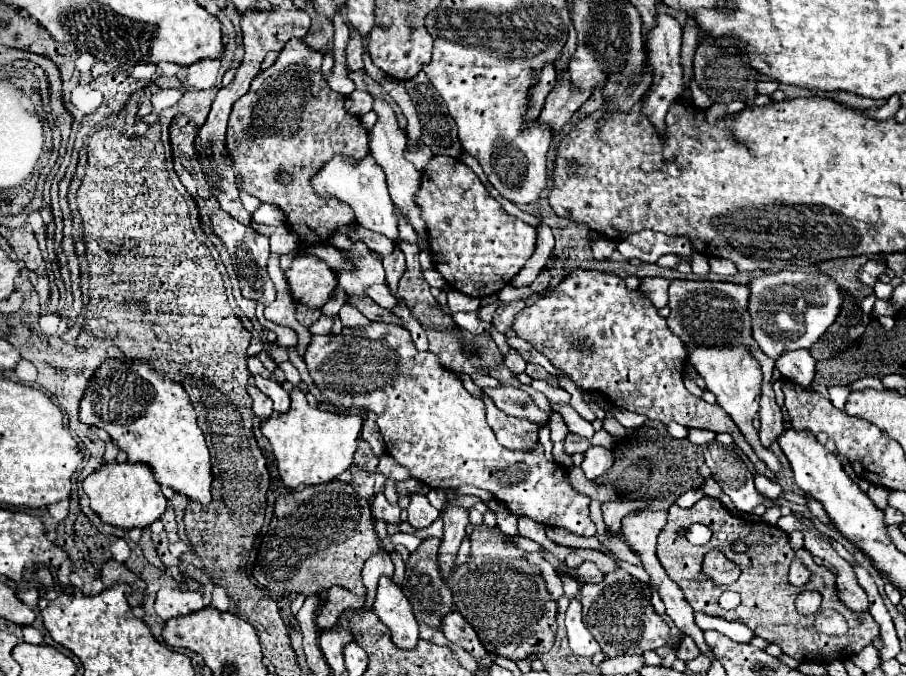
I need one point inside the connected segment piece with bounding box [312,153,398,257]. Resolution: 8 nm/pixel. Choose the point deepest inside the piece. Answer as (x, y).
(363, 186)

